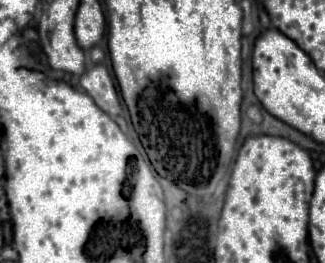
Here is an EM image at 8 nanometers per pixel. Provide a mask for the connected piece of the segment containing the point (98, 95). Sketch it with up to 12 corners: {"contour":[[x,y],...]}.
{"contour":[[103,64],[81,76],[81,88],[111,118],[121,114],[115,84]]}

